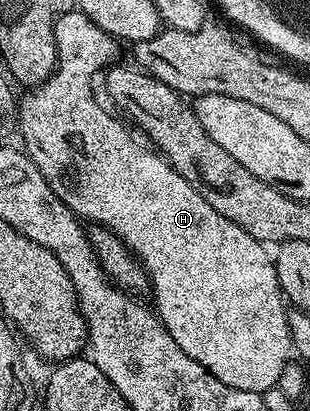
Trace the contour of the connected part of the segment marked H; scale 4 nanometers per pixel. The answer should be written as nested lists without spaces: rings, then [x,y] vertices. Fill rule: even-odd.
[[[82,17],[80,21],[81,26],[60,31],[63,49],[59,65],[50,78],[20,95],[16,129],[19,134],[21,130],[25,141],[23,149],[47,180],[51,192],[67,204],[71,213],[81,220],[90,218],[90,223],[104,226],[119,236],[140,262],[149,276],[155,313],[167,332],[171,332],[171,340],[175,340],[191,360],[203,364],[211,376],[223,380],[223,384],[262,395],[278,385],[294,353],[288,328],[289,310],[275,272],[274,255],[270,247],[255,240],[251,232],[243,232],[239,224],[227,220],[227,216],[219,216],[167,159],[146,145],[120,117],[112,118],[97,103],[93,95],[93,73],[104,71],[114,61],[118,43],[90,18]]]

